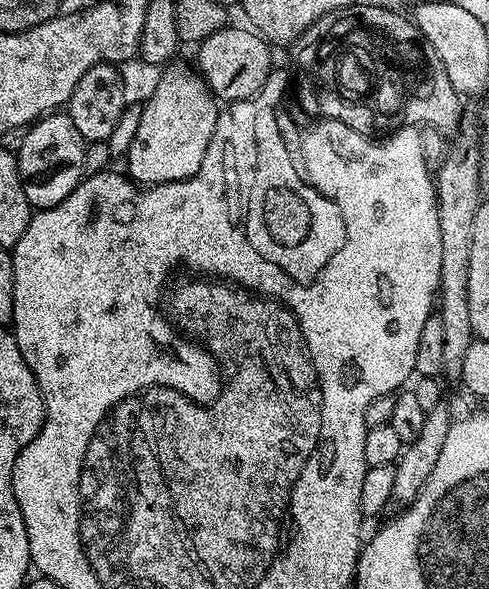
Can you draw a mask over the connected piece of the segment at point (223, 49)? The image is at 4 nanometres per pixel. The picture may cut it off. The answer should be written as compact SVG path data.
M226 24L223 29L207 36L207 40L196 47L201 77L205 79L213 97L225 104L257 97L266 82L270 81L272 74L269 73L273 70L270 43L252 28L233 25Z

